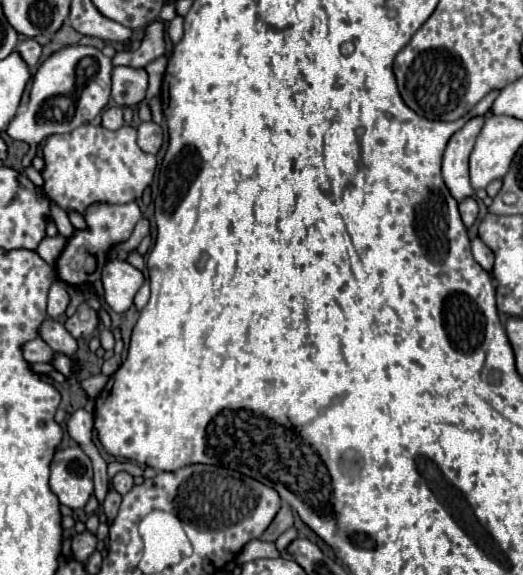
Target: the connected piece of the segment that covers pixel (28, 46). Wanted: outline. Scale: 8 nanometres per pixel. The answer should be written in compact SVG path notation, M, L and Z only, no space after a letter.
M24 39L24 41L18 45L18 49L16 49L16 51L20 53L22 61L24 61L28 67L34 67L34 65L38 63L38 59L40 59L42 47L40 47L34 39Z

